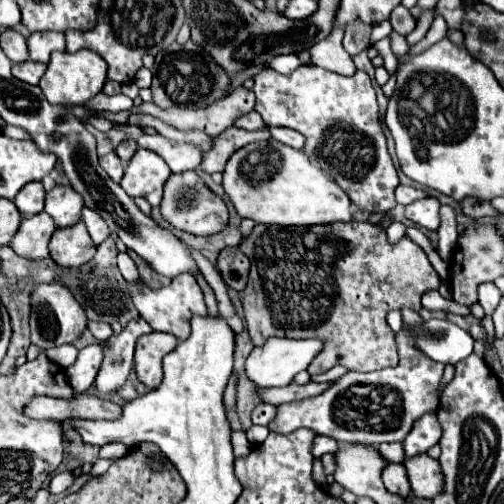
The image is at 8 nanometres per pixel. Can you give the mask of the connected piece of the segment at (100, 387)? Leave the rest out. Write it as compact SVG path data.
M144 318L130 320L120 334L112 334L104 342L104 360L100 364L94 388L100 394L118 392L134 366L134 344L138 336L150 332L150 324Z

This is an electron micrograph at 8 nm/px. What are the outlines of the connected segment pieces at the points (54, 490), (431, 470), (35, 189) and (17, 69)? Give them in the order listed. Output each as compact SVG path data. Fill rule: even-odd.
M60 472L60 474L56 474L52 480L50 480L50 494L62 494L64 490L68 490L70 486L72 486L72 482L74 482L74 476L72 476L72 472Z
M418 454L418 456L406 458L404 468L412 484L414 496L432 500L436 494L440 494L440 488L444 486L444 478L442 478L438 460L432 460L428 454Z
M30 182L28 186L24 186L24 190L20 190L20 194L16 194L14 204L20 210L22 216L32 216L44 210L44 188L40 182Z
M26 60L26 62L12 66L12 76L26 82L26 84L38 84L40 78L44 76L44 72L46 72L46 64L32 62L32 60Z

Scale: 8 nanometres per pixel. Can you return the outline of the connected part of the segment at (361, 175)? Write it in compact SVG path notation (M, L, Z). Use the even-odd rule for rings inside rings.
M300 66L284 76L262 70L252 76L256 106L264 124L298 130L306 136L304 152L320 166L334 166L334 182L346 190L350 200L364 212L386 214L396 206L394 190L398 174L386 150L386 136L380 126L378 102L372 80L358 70L354 76L340 76L320 66Z

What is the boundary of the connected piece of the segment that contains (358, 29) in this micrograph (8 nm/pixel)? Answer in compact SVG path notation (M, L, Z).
M352 22L346 26L346 32L344 32L344 48L350 56L356 56L360 54L362 50L368 48L368 38L370 38L370 30L372 26L370 24L364 24L364 22Z

